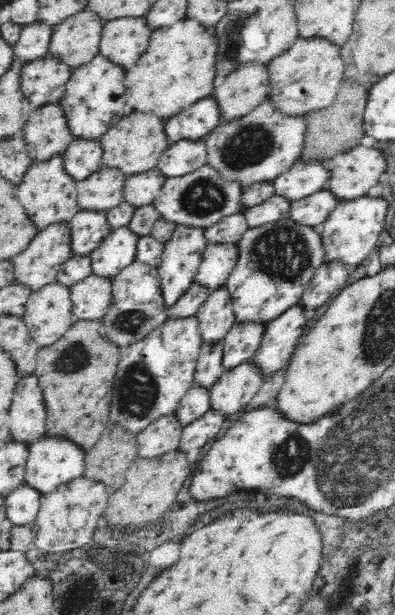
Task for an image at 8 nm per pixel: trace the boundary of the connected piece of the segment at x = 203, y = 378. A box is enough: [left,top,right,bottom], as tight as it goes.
[193,343,225,388]

